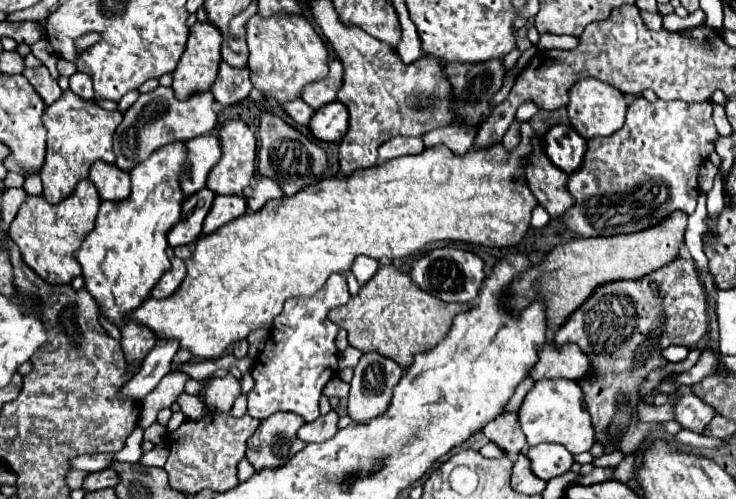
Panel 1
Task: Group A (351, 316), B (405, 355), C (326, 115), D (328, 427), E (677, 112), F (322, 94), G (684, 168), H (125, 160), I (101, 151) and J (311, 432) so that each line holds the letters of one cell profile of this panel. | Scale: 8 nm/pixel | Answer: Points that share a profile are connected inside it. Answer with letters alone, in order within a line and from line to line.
A B
C
D J
E G
F
H
I

